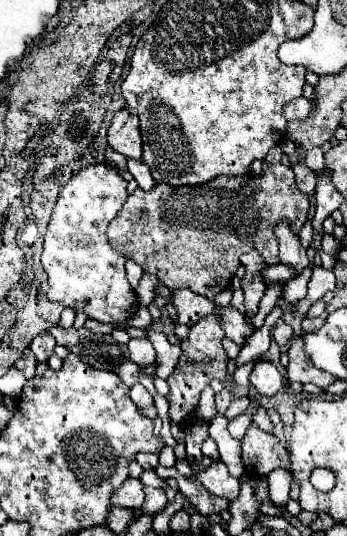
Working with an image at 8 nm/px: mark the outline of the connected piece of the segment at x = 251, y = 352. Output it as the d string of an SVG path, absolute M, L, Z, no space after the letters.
M275 307L266 317L263 325L255 330L251 337L247 337L245 345L241 347L241 353L237 357L237 365L255 361L257 357L261 357L270 347L271 330L275 327L276 322L282 316L282 312Z

